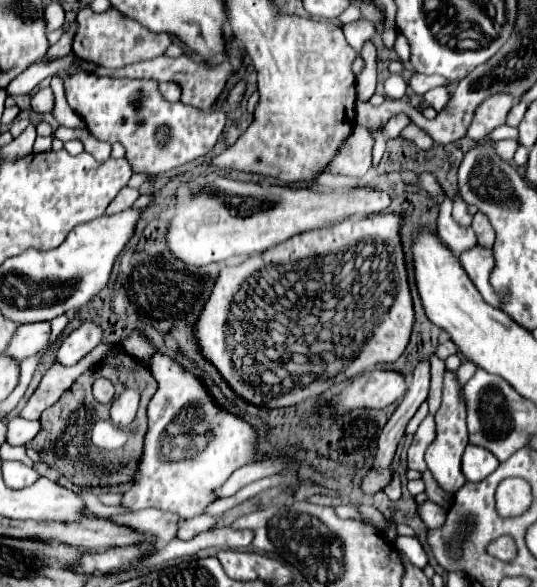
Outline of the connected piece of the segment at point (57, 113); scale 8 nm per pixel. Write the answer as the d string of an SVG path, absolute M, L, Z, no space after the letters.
M56 73L50 81L50 87L54 91L54 109L52 115L61 126L73 129L84 129L86 124L84 120L74 111L70 109L66 95L64 95L64 83L60 79L60 73Z

